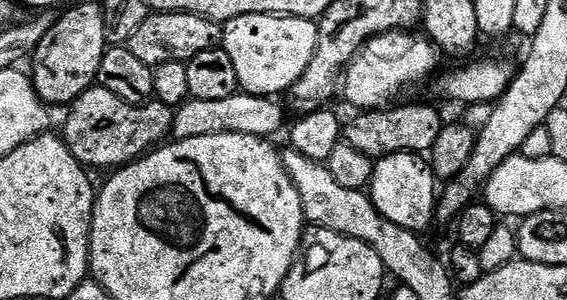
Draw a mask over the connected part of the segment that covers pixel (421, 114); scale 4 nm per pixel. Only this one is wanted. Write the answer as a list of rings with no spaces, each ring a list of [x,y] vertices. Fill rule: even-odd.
[[[399,104],[375,110],[357,111],[356,117],[349,124],[347,121],[343,125],[343,139],[350,146],[354,146],[354,150],[362,150],[362,154],[373,158],[399,152],[431,153],[442,127],[439,114],[428,104]]]

